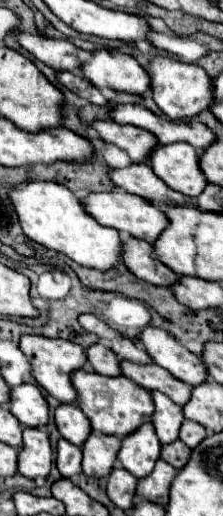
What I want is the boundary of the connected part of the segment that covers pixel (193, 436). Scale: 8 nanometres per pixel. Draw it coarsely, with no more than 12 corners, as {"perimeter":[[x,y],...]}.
{"perimeter":[[184,421],[180,439],[194,449],[204,441],[206,429]]}

